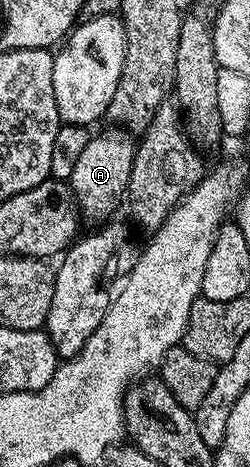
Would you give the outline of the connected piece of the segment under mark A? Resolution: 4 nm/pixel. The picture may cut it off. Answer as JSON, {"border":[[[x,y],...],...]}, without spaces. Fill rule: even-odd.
{"border":[[[123,130],[108,131],[112,132],[104,132],[101,136],[93,135],[78,161],[78,166],[74,166],[74,174],[70,181],[70,187],[76,193],[76,206],[85,221],[111,221],[115,217],[112,215],[119,210],[120,204],[122,208],[126,200],[137,145],[133,137]]]}

